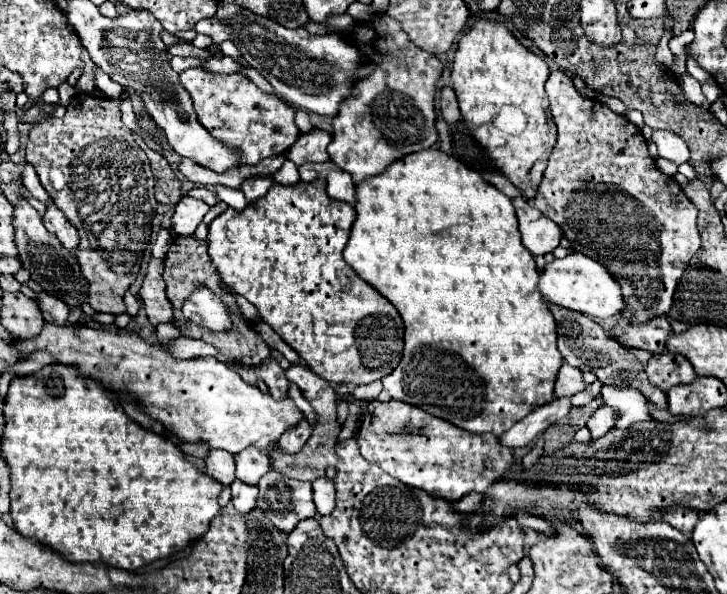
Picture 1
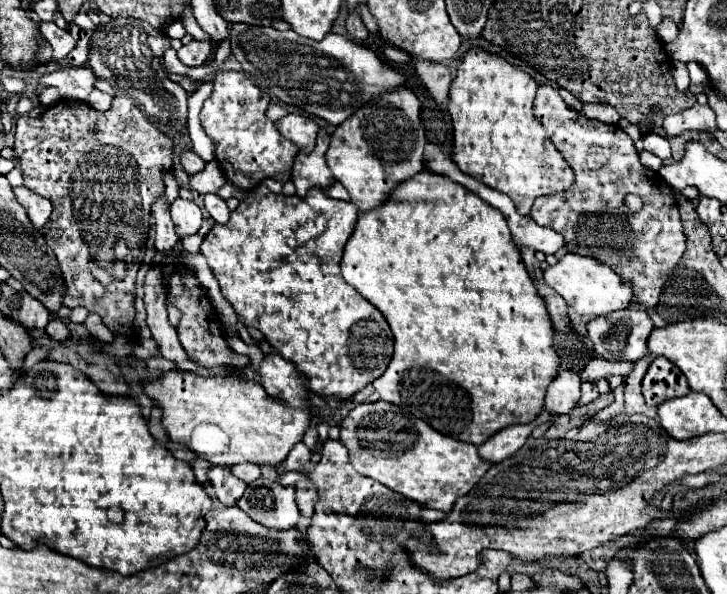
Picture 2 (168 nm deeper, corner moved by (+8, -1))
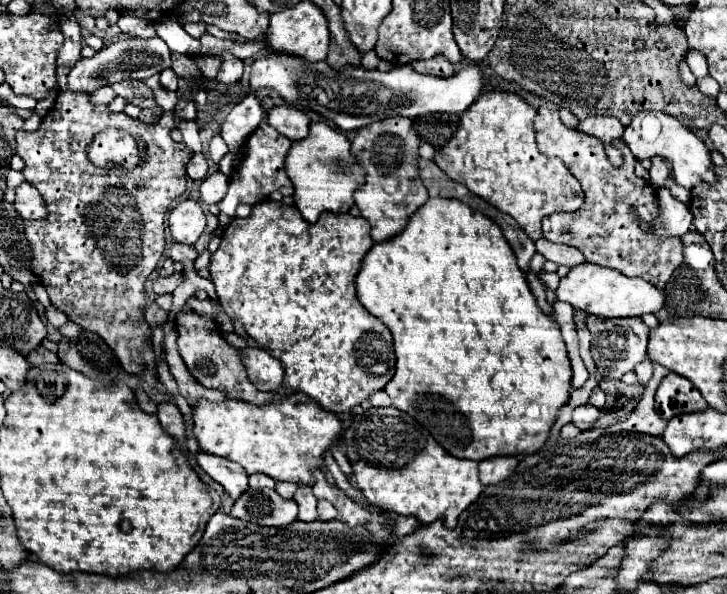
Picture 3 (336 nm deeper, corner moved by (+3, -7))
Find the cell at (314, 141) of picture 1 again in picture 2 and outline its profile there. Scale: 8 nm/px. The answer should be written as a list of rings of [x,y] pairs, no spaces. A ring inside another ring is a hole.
[[[289,114],[277,122],[277,128],[281,134],[285,134],[287,140],[291,140],[299,150],[313,150],[319,126],[301,114]]]

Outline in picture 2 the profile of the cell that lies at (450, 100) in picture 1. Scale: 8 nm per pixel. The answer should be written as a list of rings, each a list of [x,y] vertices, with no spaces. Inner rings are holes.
[[[419,60],[417,66],[415,66],[415,72],[421,78],[423,86],[427,88],[429,96],[437,104],[447,104],[449,84],[451,84],[451,72],[449,72],[449,68],[445,64],[439,64],[439,62]]]

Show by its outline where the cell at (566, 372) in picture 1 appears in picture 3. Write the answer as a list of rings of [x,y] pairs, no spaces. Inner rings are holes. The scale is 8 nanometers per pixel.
[[[586,404],[586,406],[578,406],[572,414],[572,424],[576,424],[580,430],[590,430],[594,428],[594,422],[598,420],[600,416],[600,410]]]

